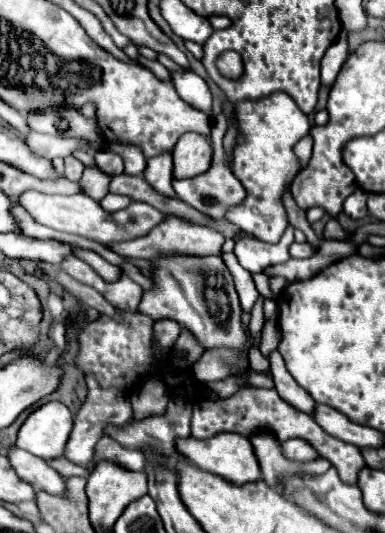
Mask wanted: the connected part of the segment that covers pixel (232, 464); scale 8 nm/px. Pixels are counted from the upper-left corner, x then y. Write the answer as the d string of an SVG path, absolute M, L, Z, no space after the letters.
M220 432L208 440L196 440L196 438L186 438L186 440L176 440L176 450L178 454L186 456L192 464L198 468L224 476L226 480L234 484L246 484L246 482L256 482L260 478L260 466L254 456L254 448L246 436L232 434L232 432Z

